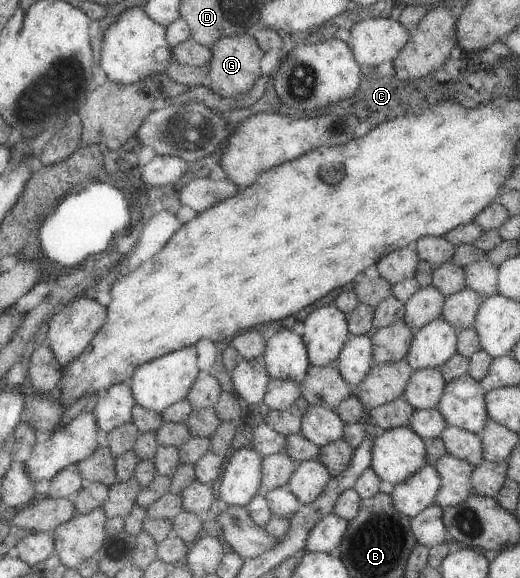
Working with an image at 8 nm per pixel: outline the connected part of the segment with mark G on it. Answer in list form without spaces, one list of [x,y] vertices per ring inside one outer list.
[[[269,28],[259,29],[253,37],[247,34],[228,35],[219,38],[211,47],[211,59],[207,65],[207,73],[209,76],[209,89],[219,97],[228,98],[239,96],[249,90],[255,80],[258,80],[260,74],[259,61],[262,54],[269,50],[280,50],[281,34]]]

